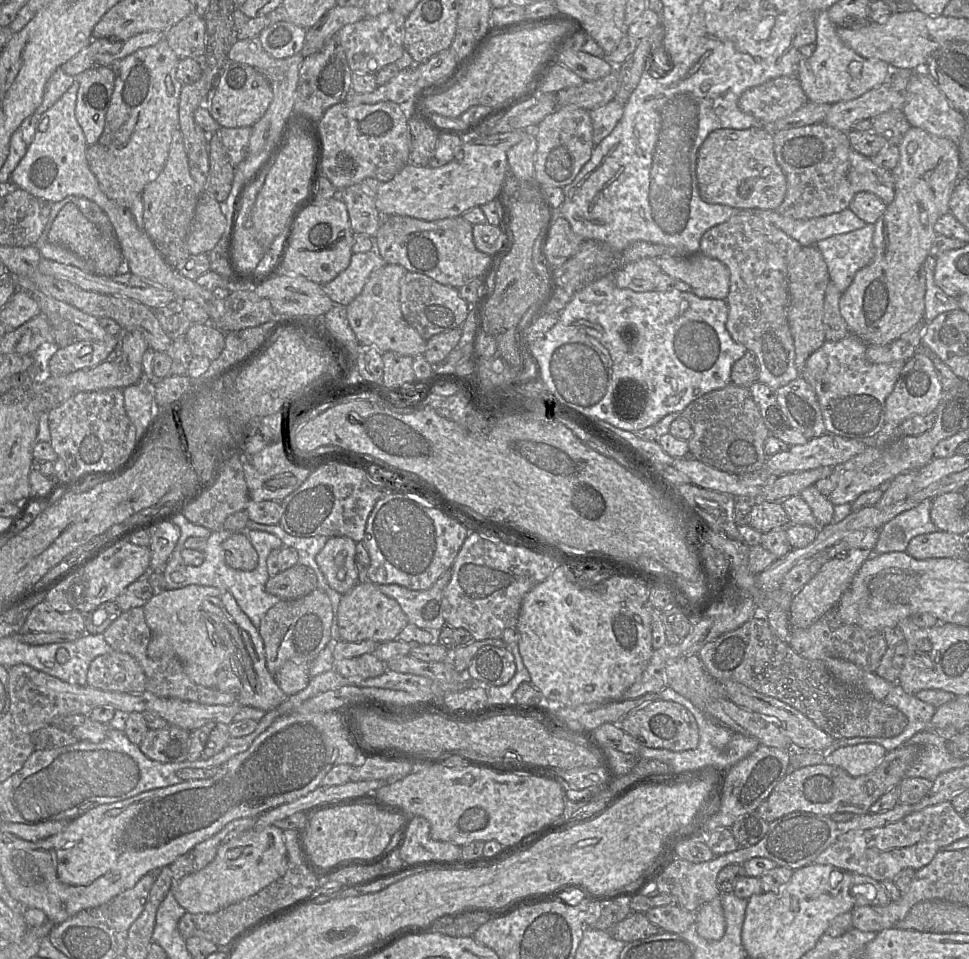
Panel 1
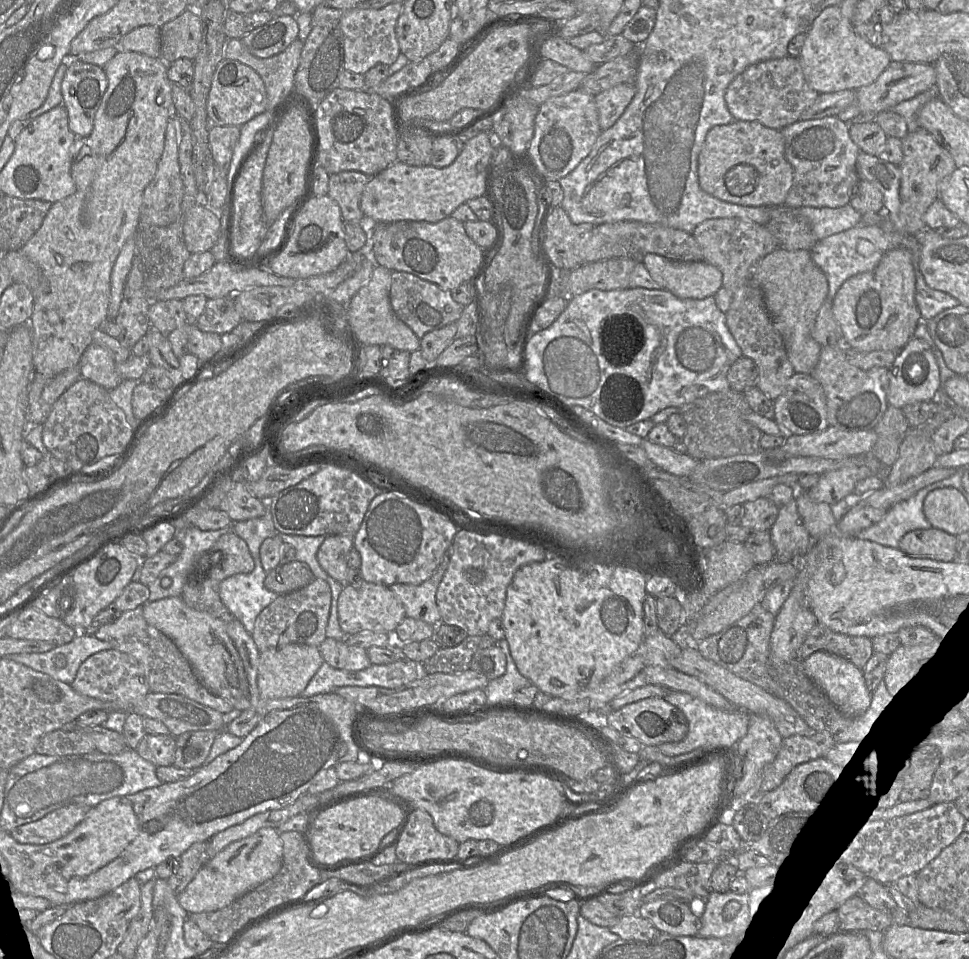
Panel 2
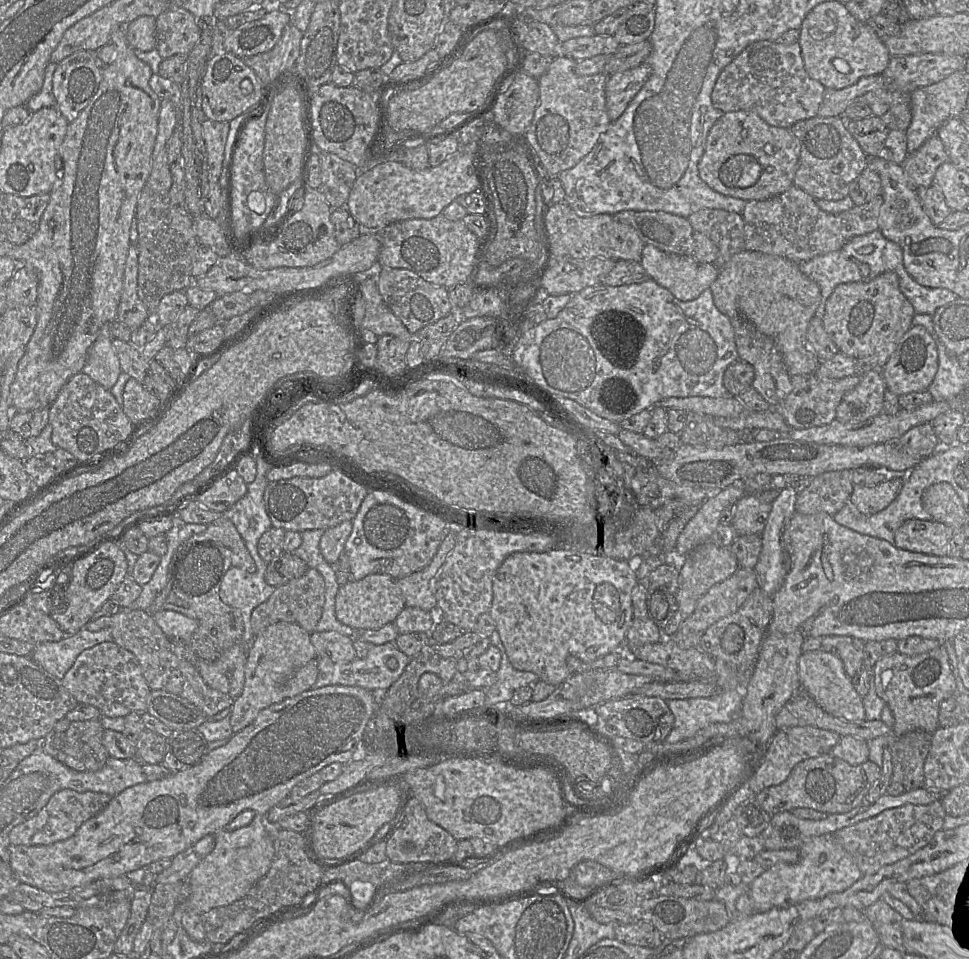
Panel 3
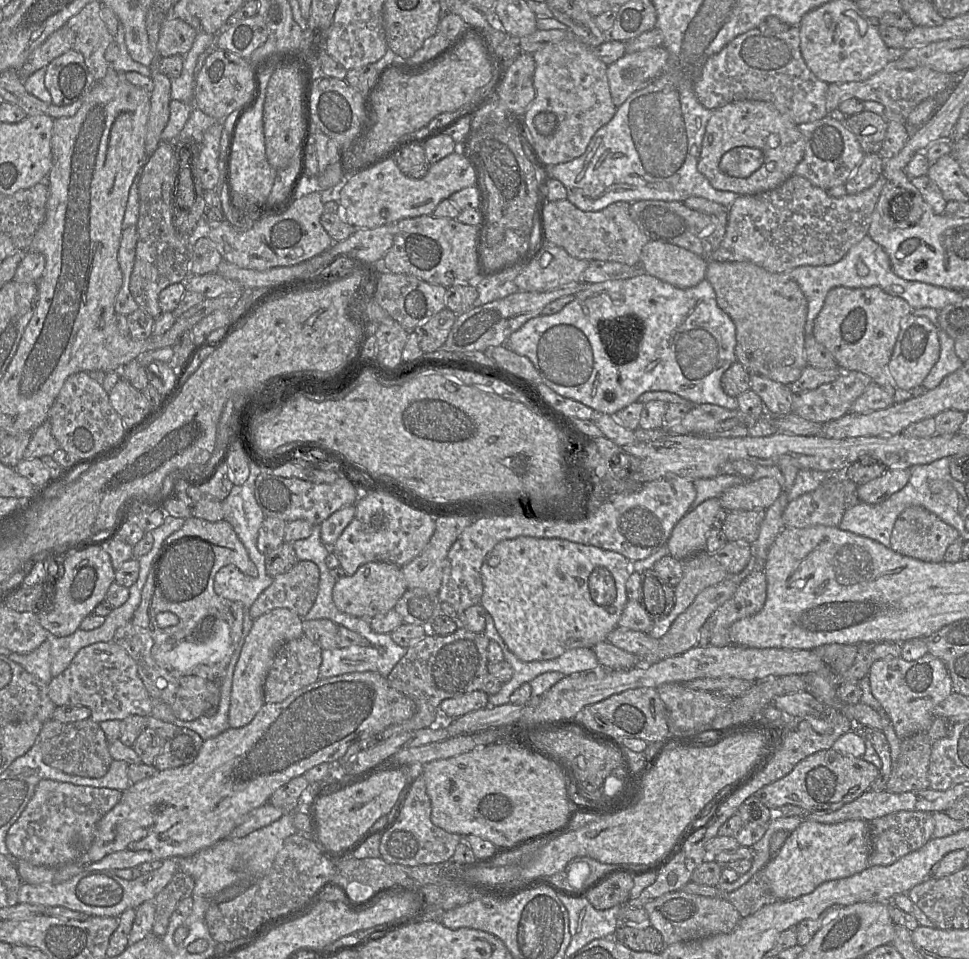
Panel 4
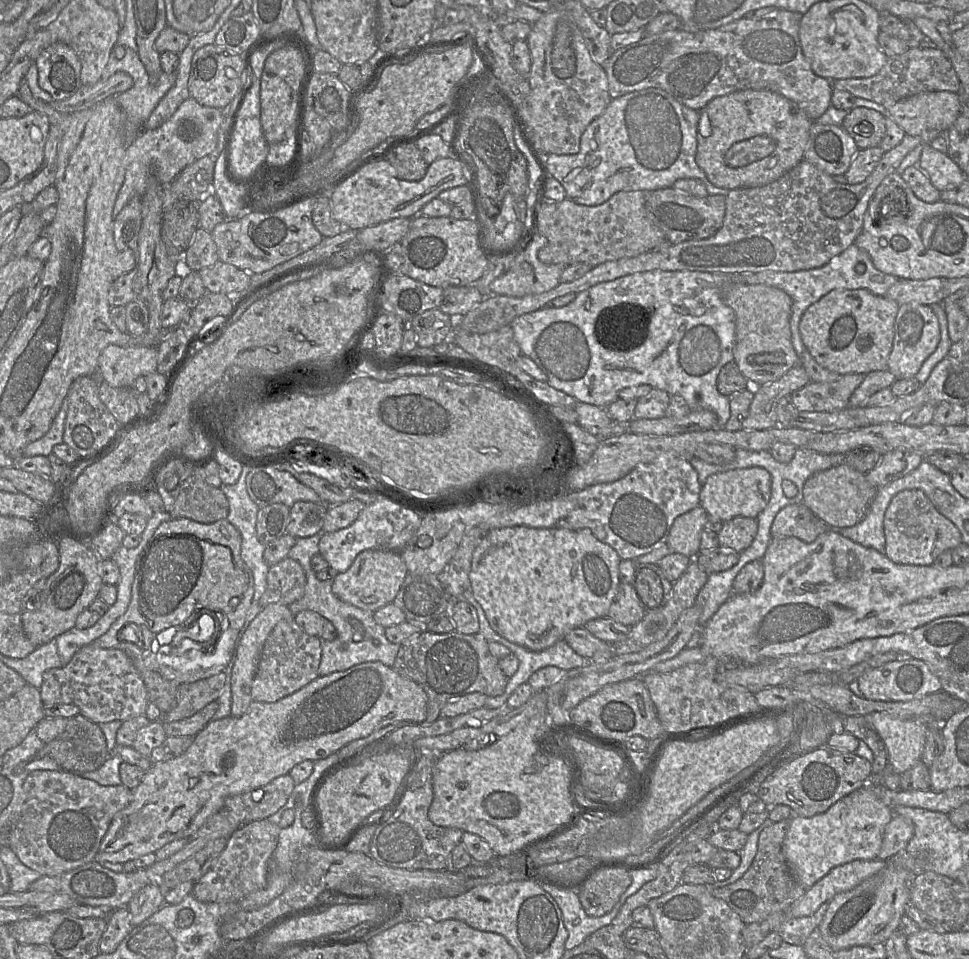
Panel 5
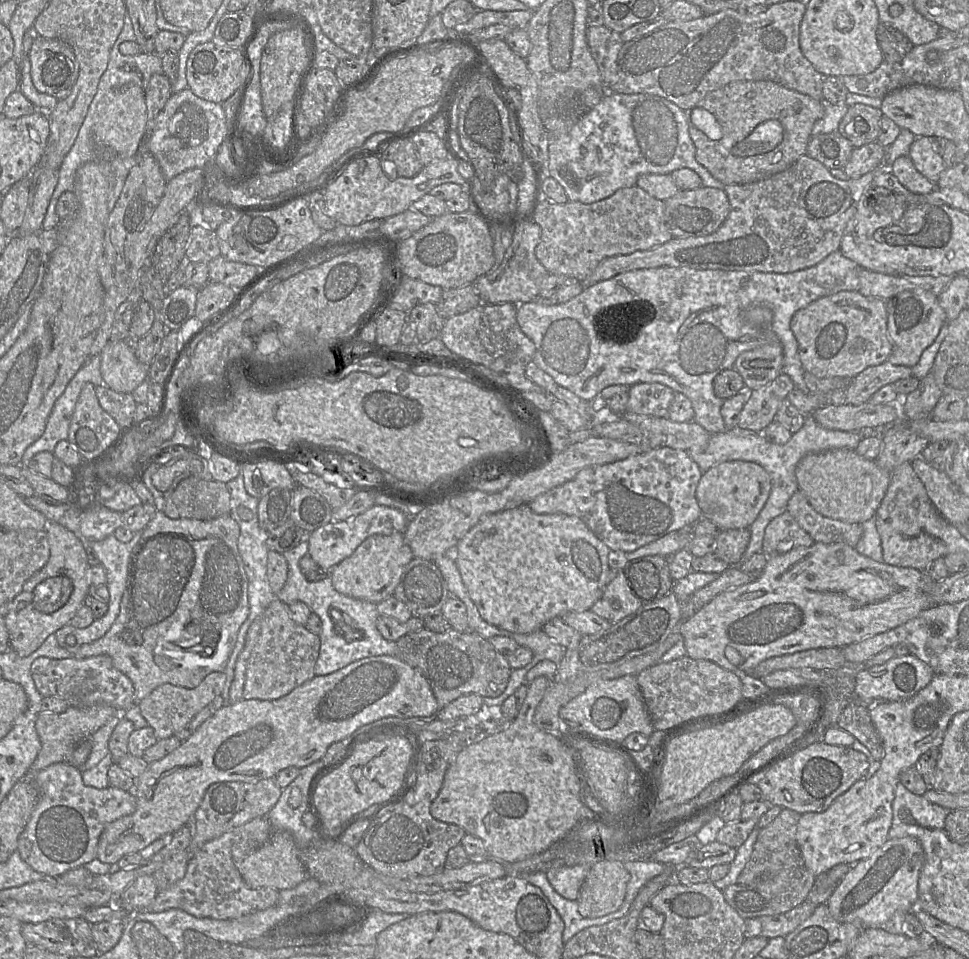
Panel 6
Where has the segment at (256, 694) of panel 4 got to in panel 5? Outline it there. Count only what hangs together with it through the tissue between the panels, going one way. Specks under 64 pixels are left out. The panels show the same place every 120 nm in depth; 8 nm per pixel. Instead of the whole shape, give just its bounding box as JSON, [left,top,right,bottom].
[231,603,294,718]

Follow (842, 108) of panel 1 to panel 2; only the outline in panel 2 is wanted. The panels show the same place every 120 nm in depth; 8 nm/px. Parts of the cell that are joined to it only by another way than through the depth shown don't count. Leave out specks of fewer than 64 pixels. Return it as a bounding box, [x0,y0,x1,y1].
[837,61,936,123]

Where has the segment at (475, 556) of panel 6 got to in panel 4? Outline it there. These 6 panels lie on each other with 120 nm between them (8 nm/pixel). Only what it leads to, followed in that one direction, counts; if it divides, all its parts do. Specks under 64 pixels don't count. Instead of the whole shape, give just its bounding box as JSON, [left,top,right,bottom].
[480,536,633,662]

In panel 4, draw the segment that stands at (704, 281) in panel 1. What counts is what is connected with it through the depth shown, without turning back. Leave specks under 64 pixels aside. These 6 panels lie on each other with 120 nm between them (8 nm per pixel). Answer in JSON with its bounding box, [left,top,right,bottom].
[640,240,708,288]

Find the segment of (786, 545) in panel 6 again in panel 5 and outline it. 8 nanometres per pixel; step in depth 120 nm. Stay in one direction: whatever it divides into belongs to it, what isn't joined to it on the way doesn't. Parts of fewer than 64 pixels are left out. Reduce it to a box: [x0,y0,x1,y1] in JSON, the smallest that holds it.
[771,504,830,543]

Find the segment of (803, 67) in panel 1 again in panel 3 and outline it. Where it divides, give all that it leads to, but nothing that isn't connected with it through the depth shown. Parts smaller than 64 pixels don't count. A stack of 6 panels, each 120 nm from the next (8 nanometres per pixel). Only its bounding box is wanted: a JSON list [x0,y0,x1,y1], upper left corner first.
[799,1,891,89]

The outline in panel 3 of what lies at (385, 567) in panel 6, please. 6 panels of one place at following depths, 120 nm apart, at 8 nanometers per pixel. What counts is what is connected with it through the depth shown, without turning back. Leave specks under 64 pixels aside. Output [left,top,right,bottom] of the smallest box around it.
[335,573,405,631]

